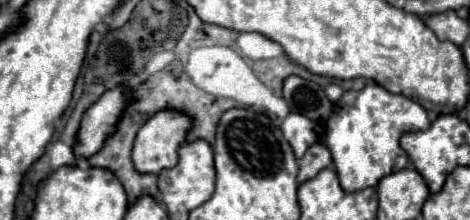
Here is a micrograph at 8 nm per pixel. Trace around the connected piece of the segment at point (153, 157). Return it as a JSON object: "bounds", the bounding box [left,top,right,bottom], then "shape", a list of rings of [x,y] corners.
{"bounds":[132,109,192,175],"shape":[[[166,109],[156,113],[154,117],[150,117],[138,131],[136,139],[134,139],[134,147],[132,147],[132,163],[134,169],[138,173],[154,173],[158,175],[162,169],[174,167],[178,163],[178,147],[184,141],[184,135],[188,131],[188,127],[192,125],[192,119],[184,119],[184,115],[180,115],[178,111]]]}

